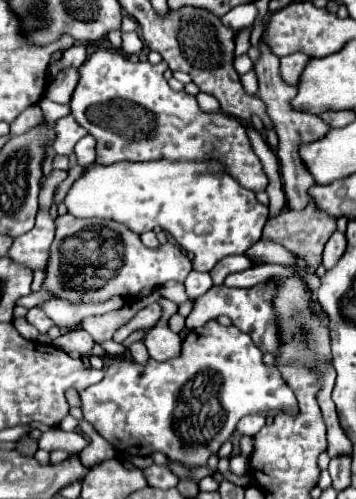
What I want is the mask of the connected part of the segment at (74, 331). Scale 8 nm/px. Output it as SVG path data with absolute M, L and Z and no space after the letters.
M71 328L59 336L59 348L63 352L79 352L81 360L87 368L91 368L89 358L91 358L91 348L93 348L93 338L89 338L89 333L83 328Z

